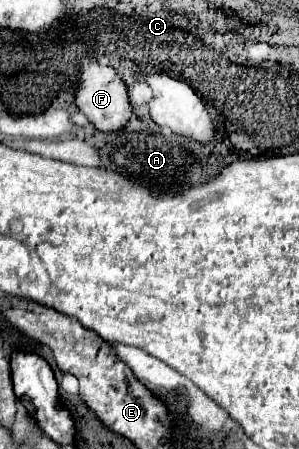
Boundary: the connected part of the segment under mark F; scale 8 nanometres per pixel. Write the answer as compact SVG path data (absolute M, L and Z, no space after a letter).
M84 55L80 61L80 75L78 75L78 91L76 91L76 105L88 117L88 121L104 133L120 131L128 125L132 117L132 105L128 101L128 91L124 81L116 75L114 69L102 69L90 55Z

